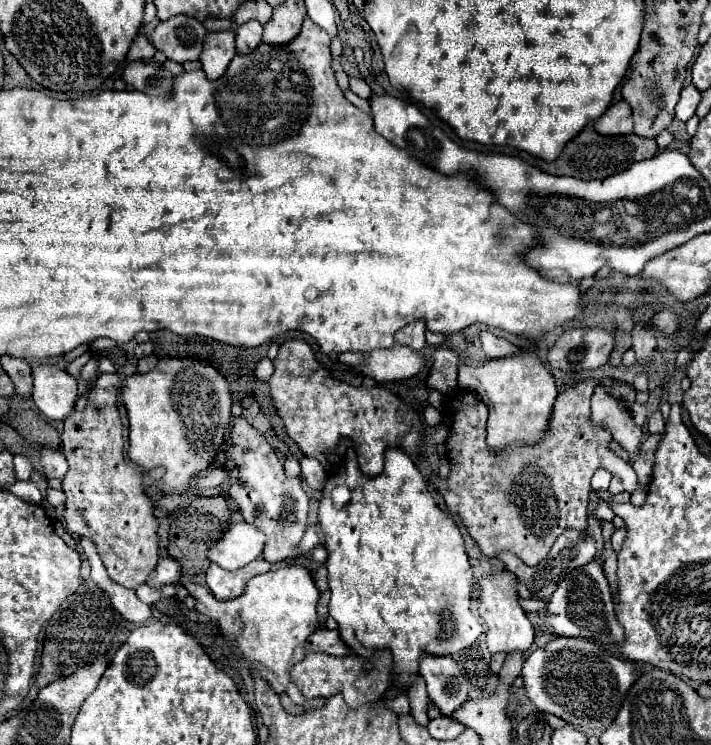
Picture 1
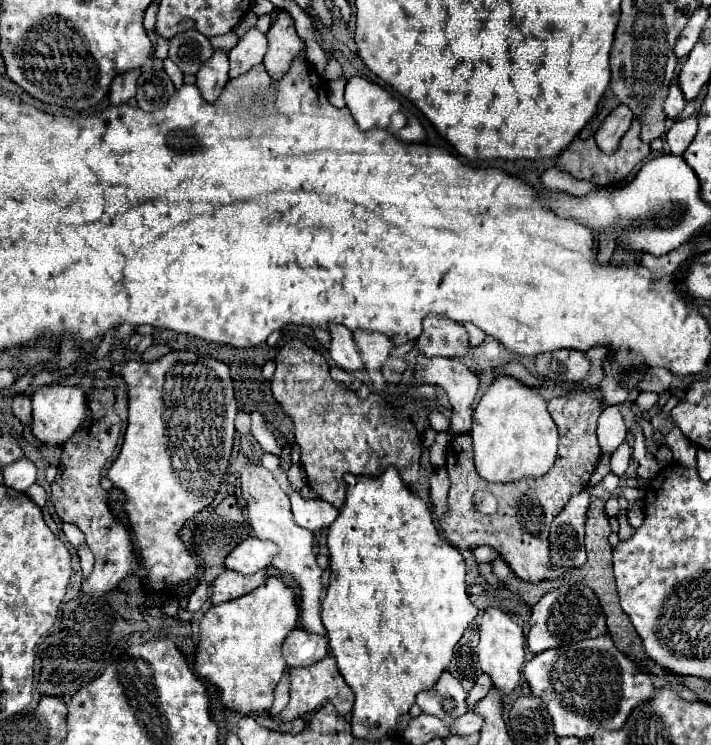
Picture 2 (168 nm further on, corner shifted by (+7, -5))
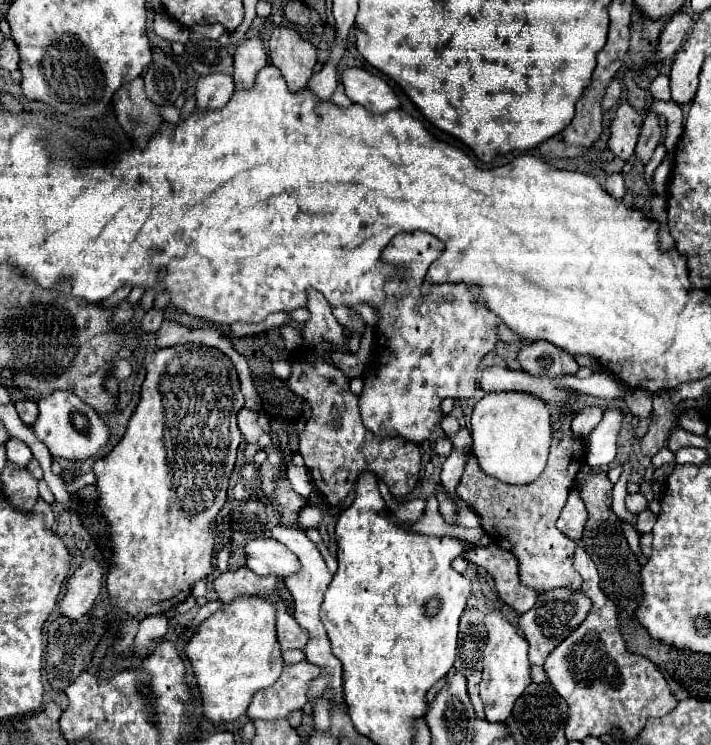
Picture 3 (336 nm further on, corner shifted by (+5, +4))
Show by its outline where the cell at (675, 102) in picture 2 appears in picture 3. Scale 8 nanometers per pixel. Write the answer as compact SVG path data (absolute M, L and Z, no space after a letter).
M657 75L655 81L651 83L651 95L653 99L661 99L661 101L669 101L671 99L671 87L669 87L669 77L665 75Z

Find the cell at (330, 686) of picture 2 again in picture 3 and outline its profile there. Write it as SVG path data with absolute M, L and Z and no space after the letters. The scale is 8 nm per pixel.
M301 661L293 665L283 665L283 673L271 689L261 689L251 699L247 715L255 719L279 719L287 717L291 711L301 709L307 703L307 687L321 673L315 665Z

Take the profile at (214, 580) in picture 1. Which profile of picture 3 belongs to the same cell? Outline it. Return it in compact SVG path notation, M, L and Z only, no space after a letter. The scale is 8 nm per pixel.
M243 567L237 571L225 571L215 581L213 587L223 603L235 601L235 597L265 597L275 591L275 577L259 577L251 569Z

